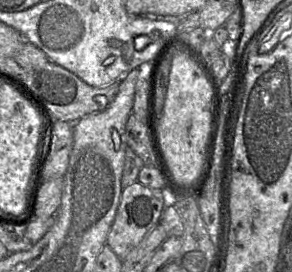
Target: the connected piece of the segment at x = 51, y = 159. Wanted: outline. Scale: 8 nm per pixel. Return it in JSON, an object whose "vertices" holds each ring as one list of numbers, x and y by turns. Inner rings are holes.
{"vertices":[[55,120,49,155,44,168,45,180,64,177,74,142,74,123]]}

